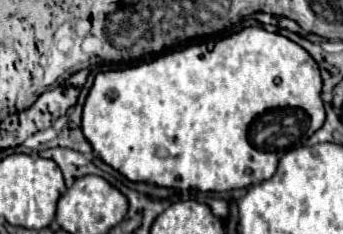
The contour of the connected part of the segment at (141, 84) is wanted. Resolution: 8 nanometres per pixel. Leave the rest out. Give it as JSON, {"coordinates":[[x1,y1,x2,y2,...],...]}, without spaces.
{"coordinates":[[248,26,232,36,220,38,214,42,214,48,208,48,206,44,192,44,184,50,158,56,150,62,144,62,140,66,124,68,124,70,110,70,110,72,100,72,94,80,94,86,86,98,84,104,84,114,82,114,82,132,86,140,92,144,94,152,110,164,114,170,124,174,132,182,148,182,156,186,166,186,166,188,176,188,176,190,200,190,200,192,226,192,234,188,248,188,256,182,264,182,274,176,278,168,278,160,288,148,292,146,294,140,306,140,324,124,326,112,324,112,324,102,320,98,322,90,322,78,320,78,320,68,312,56,298,46,296,42,288,40,282,34,268,32,260,26]]}

